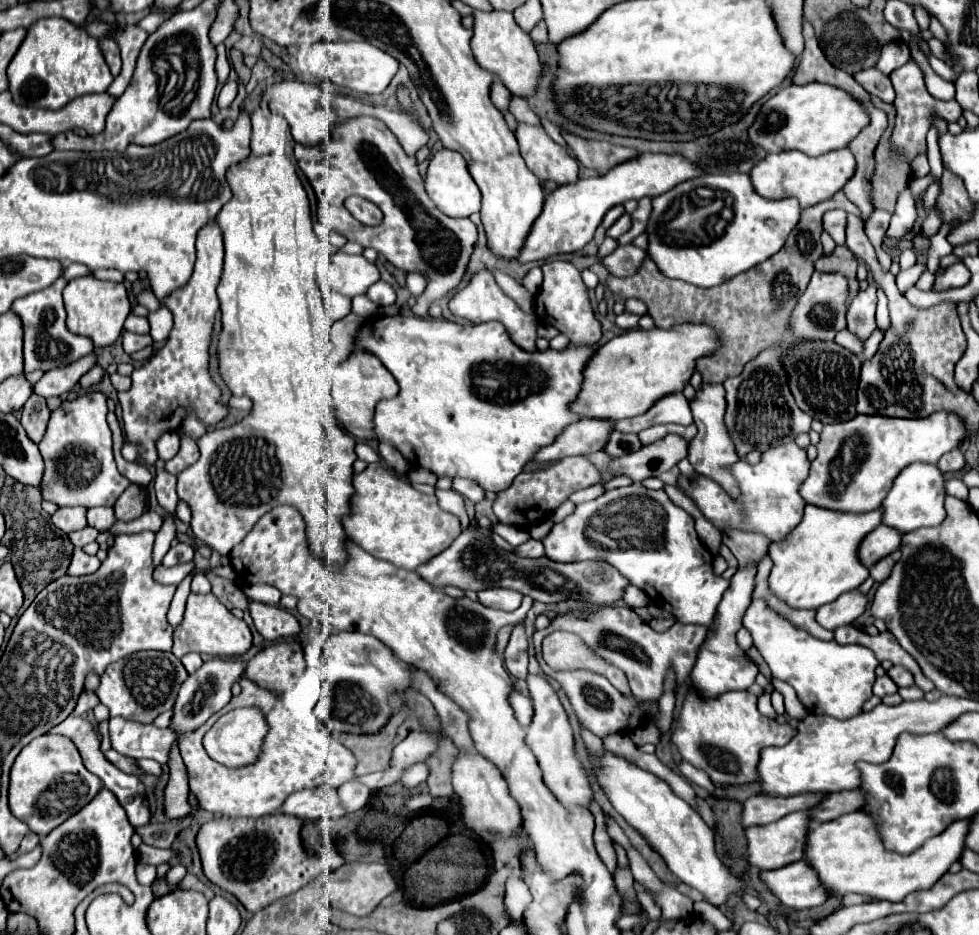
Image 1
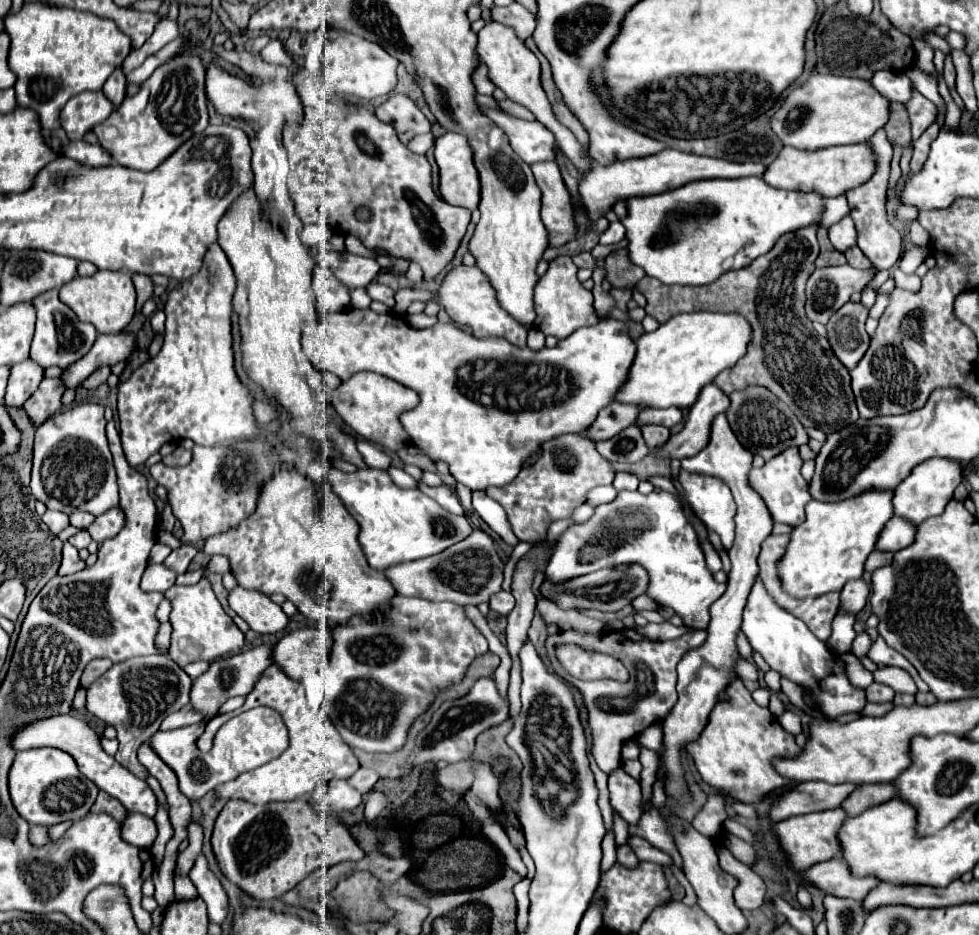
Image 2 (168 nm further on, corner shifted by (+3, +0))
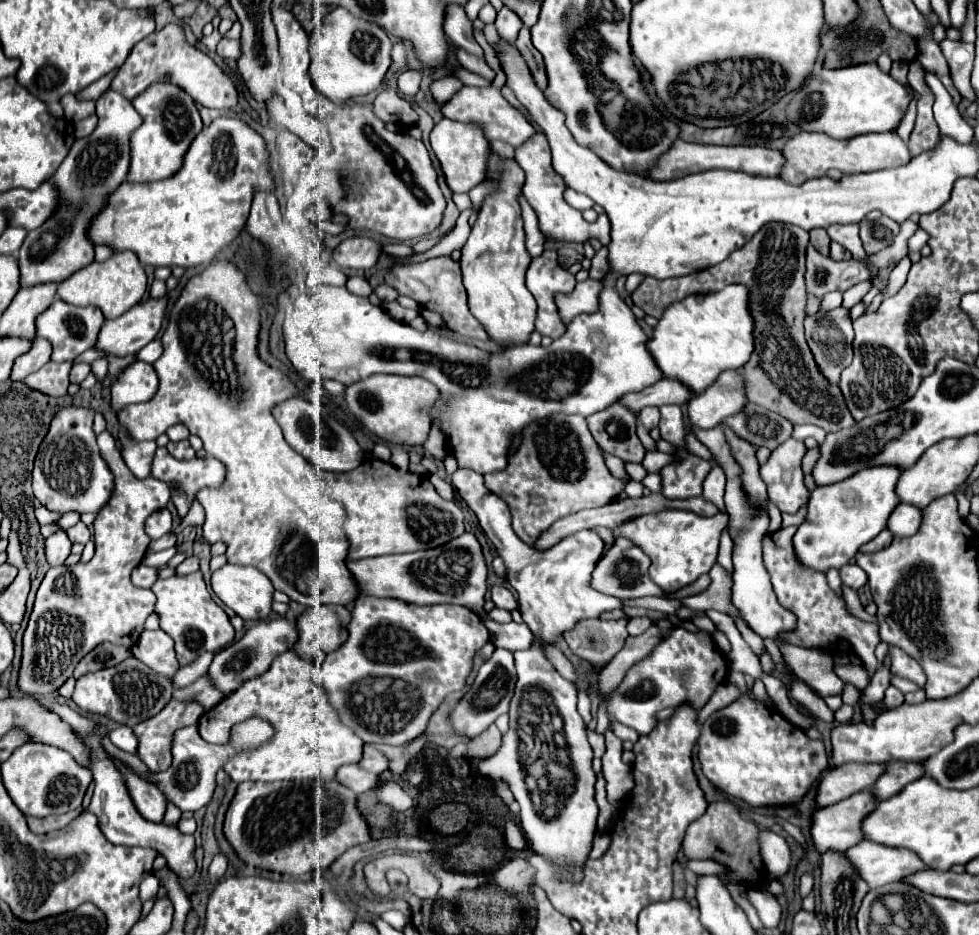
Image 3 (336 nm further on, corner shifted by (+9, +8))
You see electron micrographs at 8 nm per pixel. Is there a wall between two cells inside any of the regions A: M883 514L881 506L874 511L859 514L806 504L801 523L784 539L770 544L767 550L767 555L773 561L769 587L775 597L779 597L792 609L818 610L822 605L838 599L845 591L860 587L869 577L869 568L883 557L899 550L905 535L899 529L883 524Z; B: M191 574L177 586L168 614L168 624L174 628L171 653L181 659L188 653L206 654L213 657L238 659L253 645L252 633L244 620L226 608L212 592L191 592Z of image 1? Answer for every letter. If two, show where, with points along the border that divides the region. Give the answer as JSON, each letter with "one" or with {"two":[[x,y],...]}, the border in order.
{"A":{"two":[[882,524],[880,523],[874,528],[861,541],[858,547],[857,556],[868,568]]},"B":{"two":[[190,591],[185,600],[181,620],[175,628]]}}

